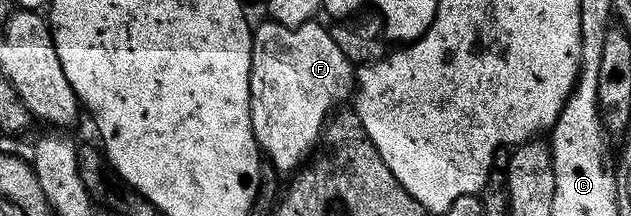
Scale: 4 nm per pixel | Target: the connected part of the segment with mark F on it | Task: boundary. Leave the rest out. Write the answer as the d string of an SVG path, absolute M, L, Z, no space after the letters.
M275 21L255 24L252 33L252 68L250 69L250 121L252 132L267 162L277 172L292 173L305 162L304 154L321 138L326 120L354 91L354 64L338 49L331 30L320 21L287 27Z

